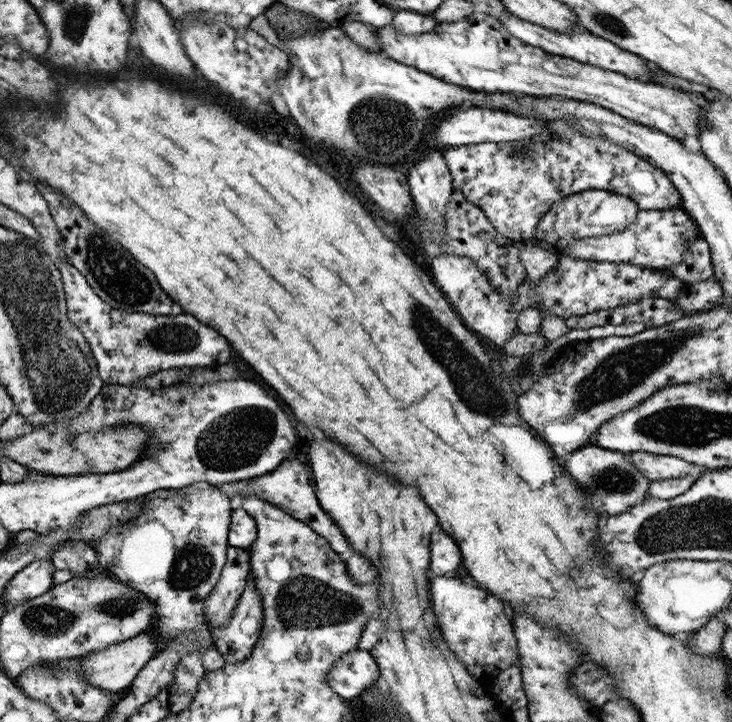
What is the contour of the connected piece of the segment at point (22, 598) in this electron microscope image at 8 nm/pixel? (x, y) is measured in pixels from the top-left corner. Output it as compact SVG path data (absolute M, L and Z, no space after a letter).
M44 559L25 566L6 588L4 611L16 609L16 606L48 592L53 586L54 569L51 560Z

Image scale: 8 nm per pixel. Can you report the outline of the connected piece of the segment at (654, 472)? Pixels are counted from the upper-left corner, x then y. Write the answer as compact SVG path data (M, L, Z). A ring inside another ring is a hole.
M642 451L627 453L627 456L629 456L635 468L643 472L643 475L651 481L690 475L693 481L696 482L706 472L704 467L674 456L664 456Z

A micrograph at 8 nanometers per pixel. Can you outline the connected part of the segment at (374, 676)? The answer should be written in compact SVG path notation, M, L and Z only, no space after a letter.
M356 650L335 662L328 672L328 687L342 698L352 699L376 684L380 671L366 650Z

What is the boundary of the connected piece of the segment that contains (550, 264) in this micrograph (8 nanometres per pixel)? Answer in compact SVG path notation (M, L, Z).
M536 242L521 243L516 248L528 281L539 281L542 275L548 274L559 262L558 251L542 248L542 244Z

